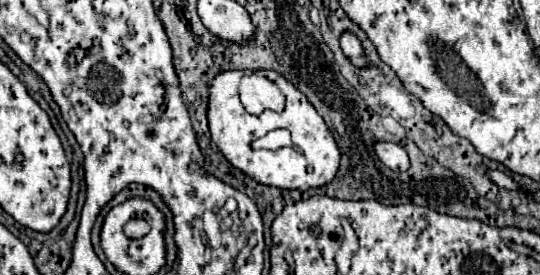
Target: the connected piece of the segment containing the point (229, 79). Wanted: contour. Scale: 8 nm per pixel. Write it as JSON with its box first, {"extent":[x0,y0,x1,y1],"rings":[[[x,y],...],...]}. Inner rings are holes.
{"extent":[208,72,340,192],"rings":[[[222,72],[210,82],[208,124],[210,124],[212,140],[218,144],[224,158],[232,166],[236,166],[238,170],[242,170],[252,180],[256,180],[264,186],[304,192],[308,188],[318,188],[318,186],[330,184],[340,166],[340,150],[338,150],[328,126],[324,124],[322,116],[314,110],[314,106],[306,100],[306,96],[294,84],[290,84],[278,72],[260,72],[260,76],[272,80],[282,90],[282,94],[286,96],[284,112],[282,114],[268,112],[268,114],[260,114],[260,116],[248,114],[238,98],[238,84],[243,75],[242,72]],[[276,128],[290,130],[292,142],[294,142],[294,146],[298,146],[298,150],[290,147],[280,148],[276,151],[252,148],[252,142],[256,138],[264,136],[270,130],[276,130]]]}

